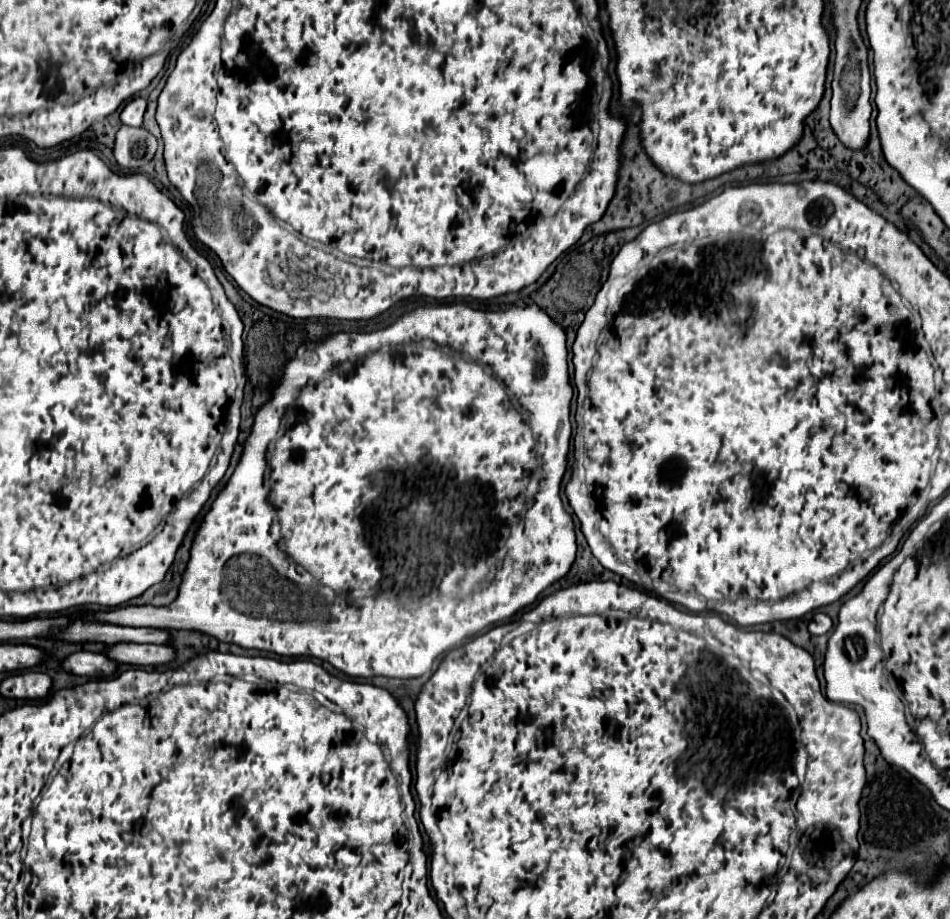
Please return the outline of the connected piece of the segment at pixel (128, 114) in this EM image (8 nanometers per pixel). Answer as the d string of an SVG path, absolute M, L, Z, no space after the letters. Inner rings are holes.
M134 97L134 99L124 107L120 119L122 119L124 125L130 125L130 127L142 127L144 111L146 111L146 99Z

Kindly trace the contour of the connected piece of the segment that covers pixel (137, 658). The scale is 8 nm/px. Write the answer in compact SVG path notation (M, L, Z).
M120 643L106 649L106 655L118 663L130 665L166 665L176 659L174 647L168 645L138 645L138 643Z

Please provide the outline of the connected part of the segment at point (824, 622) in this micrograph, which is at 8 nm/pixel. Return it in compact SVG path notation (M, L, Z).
M816 613L808 625L808 631L810 635L824 635L830 631L830 627L832 627L832 619L826 613Z

